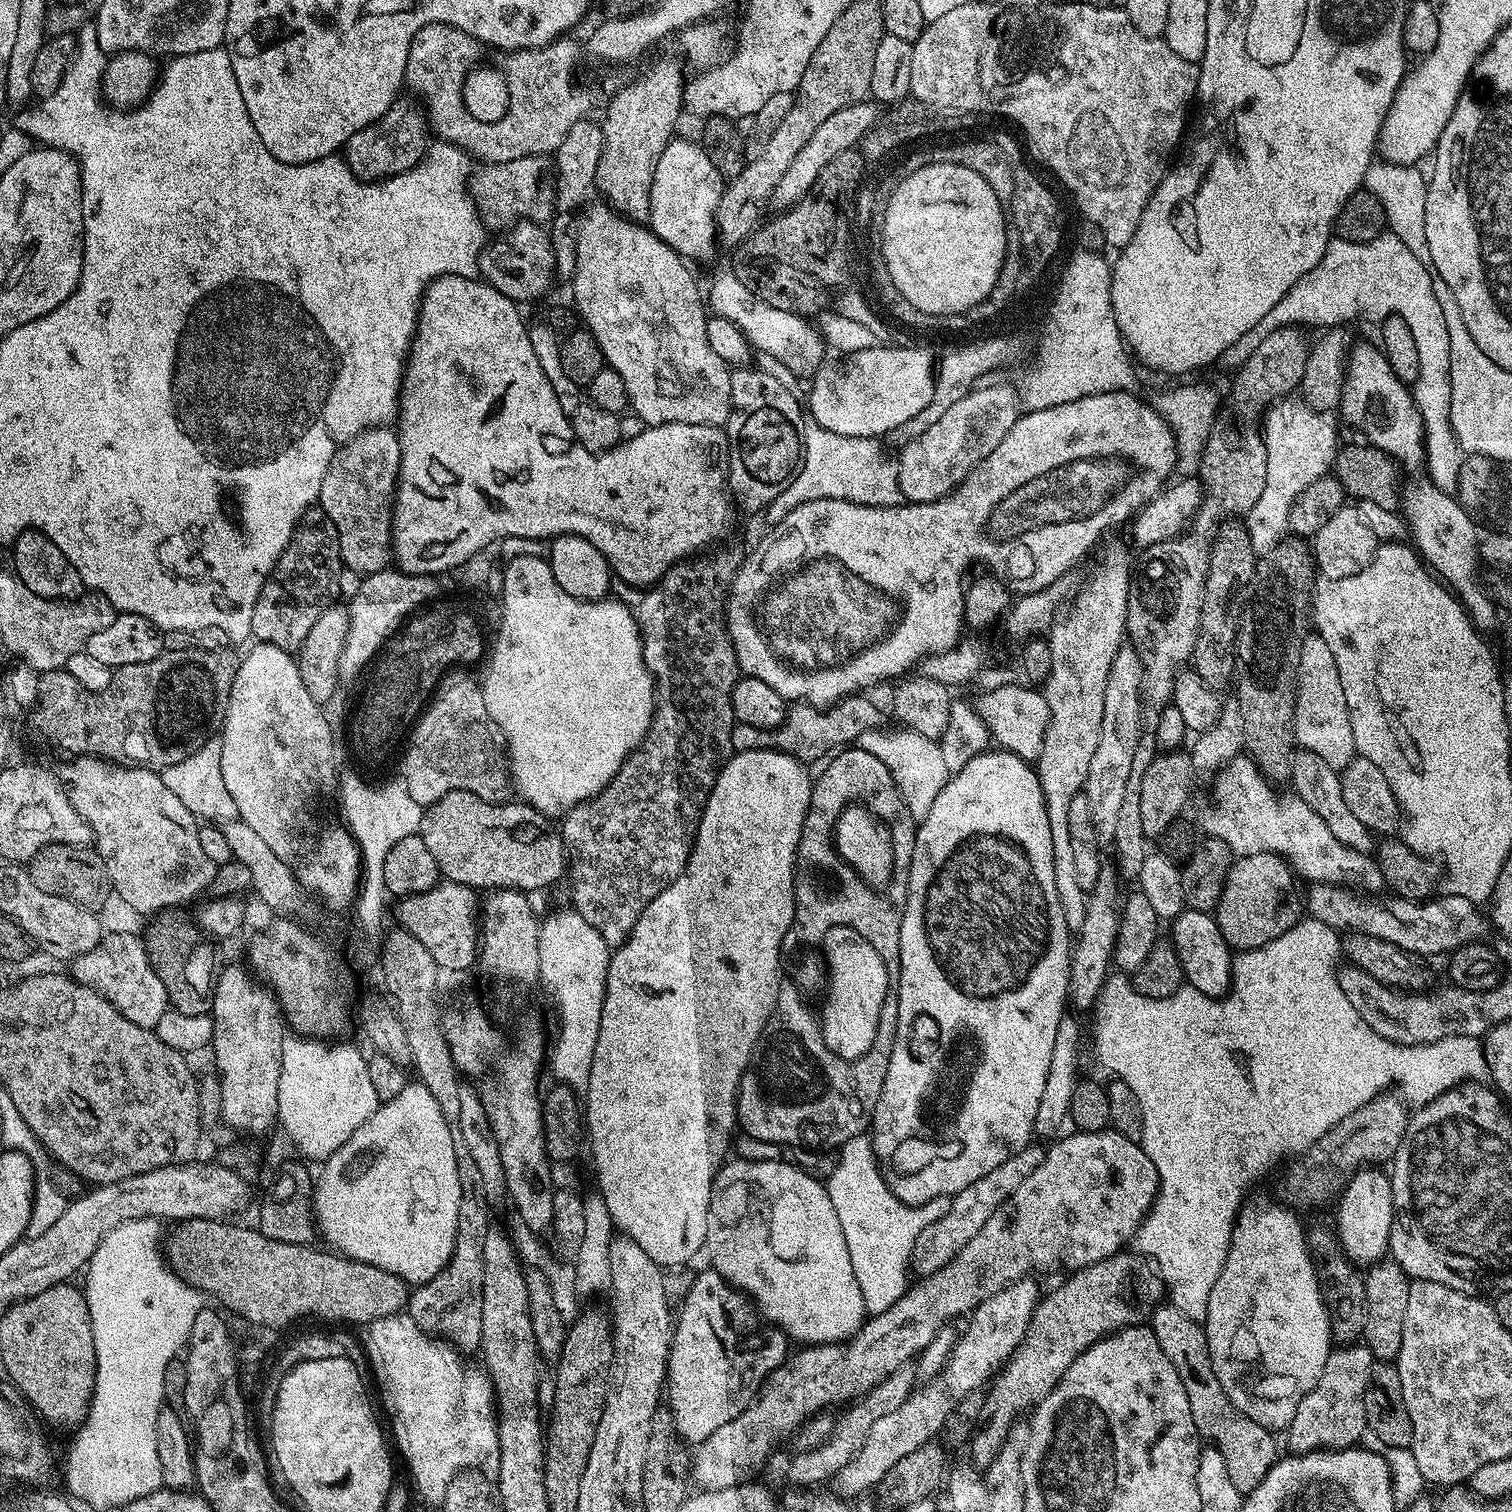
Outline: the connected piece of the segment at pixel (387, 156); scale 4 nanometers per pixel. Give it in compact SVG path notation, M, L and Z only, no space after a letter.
M397 99L396 103L370 126L358 130L347 142L346 159L348 169L365 182L384 180L410 170L419 160L424 159L430 143L428 117L418 107L417 101Z

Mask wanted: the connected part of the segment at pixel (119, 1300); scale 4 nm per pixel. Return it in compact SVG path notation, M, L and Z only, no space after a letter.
M149 1218L131 1220L110 1230L88 1261L88 1277L82 1283L94 1334L96 1381L88 1416L75 1433L76 1441L68 1452L68 1488L72 1492L88 1492L89 1498L104 1508L129 1504L137 1496L161 1491L164 1482L158 1458L164 1371L168 1362L185 1351L189 1328L184 1325L184 1287L188 1284L166 1263L160 1228L161 1221Z

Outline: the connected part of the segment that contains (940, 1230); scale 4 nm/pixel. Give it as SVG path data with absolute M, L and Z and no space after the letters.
M1026 1147L1006 1162L1002 1162L1002 1166L994 1166L994 1170L990 1170L990 1174L978 1178L978 1182L970 1182L970 1186L966 1186L966 1190L951 1197L948 1200L946 1214L942 1214L942 1218L938 1218L938 1222L926 1226L926 1230L922 1230L922 1234L918 1234L918 1238L914 1242L911 1267L914 1269L915 1275L920 1278L933 1276L938 1270L945 1268L956 1257L956 1253L960 1252L974 1238L974 1234L978 1234L978 1230L982 1230L982 1225L990 1219L990 1214L994 1214L994 1210L998 1210L998 1206L1007 1204L1008 1199L1014 1194L1014 1190L1018 1190L1018 1186L1022 1186L1022 1182L1042 1162L1044 1154L1043 1147Z

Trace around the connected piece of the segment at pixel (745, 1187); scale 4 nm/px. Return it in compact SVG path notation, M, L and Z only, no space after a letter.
M783 1158L768 1161L732 1159L729 1159L721 1167L720 1173L716 1175L712 1183L710 1210L706 1222L706 1256L708 1252L709 1258L712 1259L711 1267L718 1274L722 1274L722 1278L726 1278L733 1286L739 1288L755 1304L756 1311L768 1323L781 1328L784 1335L793 1341L801 1340L799 1342L801 1345L815 1346L817 1344L840 1344L851 1340L864 1324L866 1313L862 1302L862 1290L858 1290L858 1278L854 1278L854 1266L850 1266L850 1250L846 1250L846 1238L842 1234L842 1222L838 1222L838 1213L834 1211L834 1202L830 1202L827 1187L817 1177L811 1176L809 1172L803 1172L795 1164L789 1164Z

